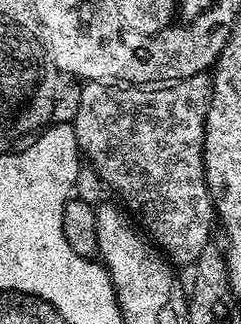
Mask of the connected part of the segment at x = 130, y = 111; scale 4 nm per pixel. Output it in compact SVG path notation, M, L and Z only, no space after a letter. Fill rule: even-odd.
M196 73L174 85L136 85L133 81L114 80L86 81L79 90L81 98L78 114L71 122L77 136L78 149L87 161L89 157L88 164L104 184L122 197L120 200L127 206L128 212L140 222L144 232L162 254L174 266L192 266L199 259L203 247L210 244L209 221L211 225L215 217L213 200L209 198L209 188L205 182L203 159L205 116L209 110L209 96L213 94L210 74Z

